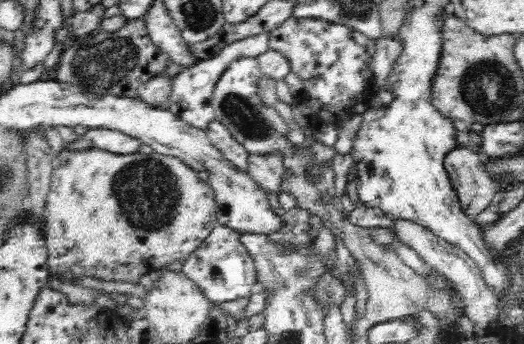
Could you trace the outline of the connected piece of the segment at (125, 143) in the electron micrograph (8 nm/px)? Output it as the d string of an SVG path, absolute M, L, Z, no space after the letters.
M89 128L86 133L78 135L77 141L69 146L71 148L96 147L111 153L127 155L139 152L141 145L139 139L125 135L121 131Z

